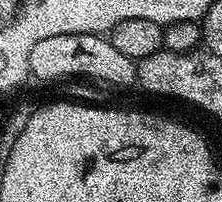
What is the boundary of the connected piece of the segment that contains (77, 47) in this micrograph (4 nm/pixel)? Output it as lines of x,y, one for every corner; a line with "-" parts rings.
54,34
54,38
42,38
34,50
30,50
28,71
40,80
64,80
67,76
89,76
92,80
105,80
116,88
133,87
136,84
137,61
126,58
112,45
104,34

